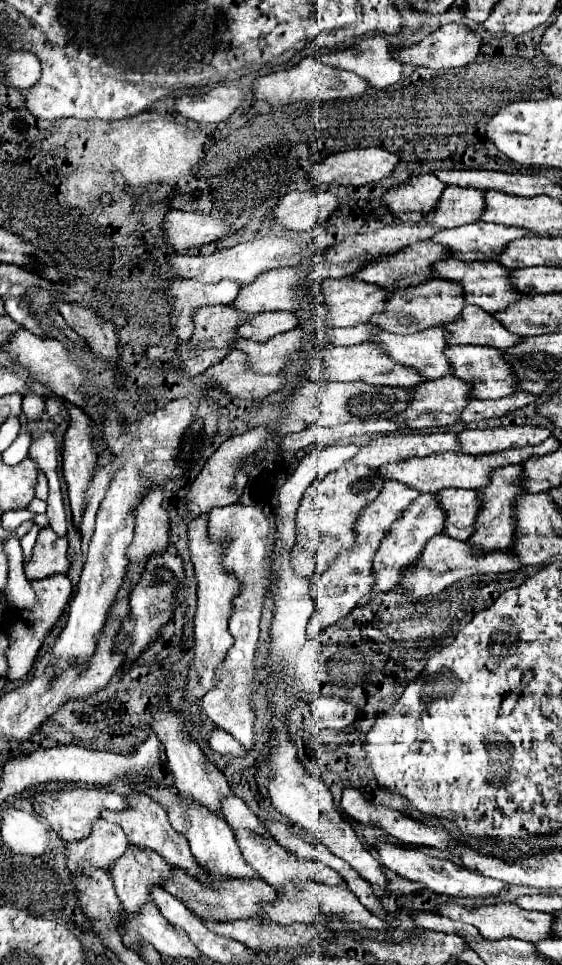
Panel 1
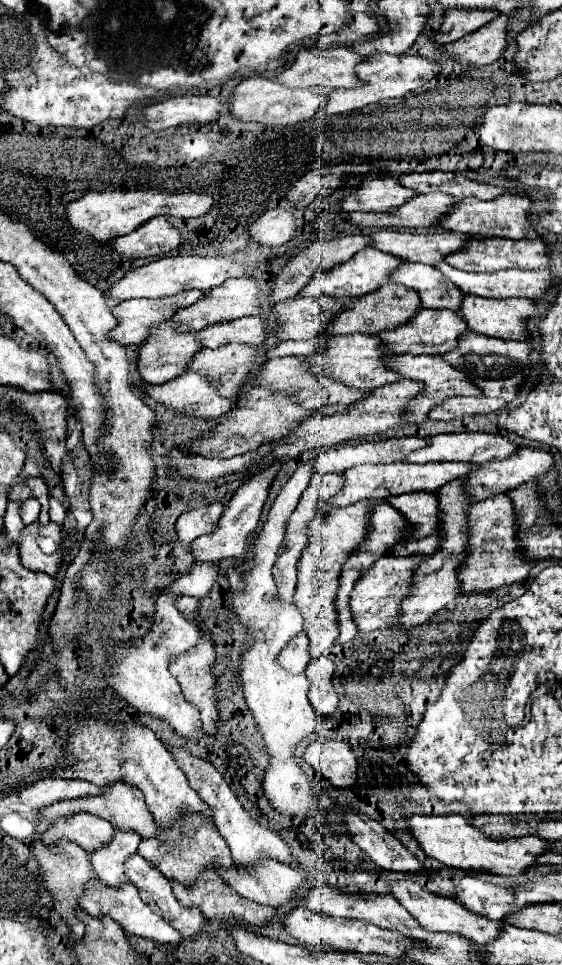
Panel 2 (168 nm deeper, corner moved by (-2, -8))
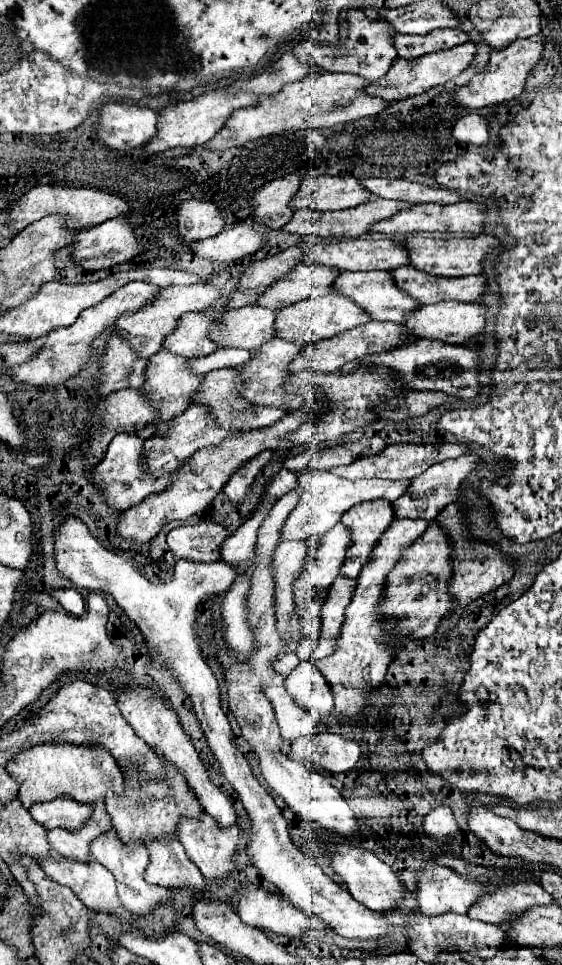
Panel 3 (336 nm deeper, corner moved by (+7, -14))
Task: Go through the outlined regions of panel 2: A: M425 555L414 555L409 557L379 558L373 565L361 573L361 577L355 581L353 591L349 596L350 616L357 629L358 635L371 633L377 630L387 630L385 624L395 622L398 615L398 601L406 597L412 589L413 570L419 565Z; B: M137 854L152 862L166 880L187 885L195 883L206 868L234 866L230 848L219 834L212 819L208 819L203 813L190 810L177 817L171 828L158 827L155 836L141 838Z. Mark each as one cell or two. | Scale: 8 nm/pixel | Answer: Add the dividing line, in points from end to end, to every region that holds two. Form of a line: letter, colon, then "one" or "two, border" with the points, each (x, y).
A: one
B: one

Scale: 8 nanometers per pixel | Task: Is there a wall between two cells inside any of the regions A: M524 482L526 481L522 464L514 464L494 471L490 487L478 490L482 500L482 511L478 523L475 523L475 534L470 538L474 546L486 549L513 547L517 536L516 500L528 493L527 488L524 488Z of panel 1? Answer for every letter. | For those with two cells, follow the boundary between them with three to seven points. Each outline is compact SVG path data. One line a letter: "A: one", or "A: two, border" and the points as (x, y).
A: one

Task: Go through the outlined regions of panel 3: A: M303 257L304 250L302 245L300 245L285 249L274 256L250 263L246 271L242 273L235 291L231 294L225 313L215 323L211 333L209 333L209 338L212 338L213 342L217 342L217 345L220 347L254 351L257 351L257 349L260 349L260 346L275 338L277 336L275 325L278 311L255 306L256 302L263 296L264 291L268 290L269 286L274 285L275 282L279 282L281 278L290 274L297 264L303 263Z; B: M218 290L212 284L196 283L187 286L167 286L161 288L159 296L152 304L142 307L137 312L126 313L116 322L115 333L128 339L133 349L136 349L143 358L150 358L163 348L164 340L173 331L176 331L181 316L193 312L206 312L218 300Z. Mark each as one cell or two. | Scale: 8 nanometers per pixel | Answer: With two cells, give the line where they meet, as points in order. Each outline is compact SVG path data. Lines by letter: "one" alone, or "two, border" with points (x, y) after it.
A: two, border (254, 305), (244, 305), (226, 310)
B: one

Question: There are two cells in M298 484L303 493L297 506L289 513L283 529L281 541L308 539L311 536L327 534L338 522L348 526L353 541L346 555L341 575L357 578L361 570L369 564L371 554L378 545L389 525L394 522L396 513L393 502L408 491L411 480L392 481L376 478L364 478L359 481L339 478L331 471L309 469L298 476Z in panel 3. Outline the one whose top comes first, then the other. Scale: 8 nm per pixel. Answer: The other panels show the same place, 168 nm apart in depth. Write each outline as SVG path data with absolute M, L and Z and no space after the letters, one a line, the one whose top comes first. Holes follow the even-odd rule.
M309 469L309 472L298 476L298 484L303 493L297 506L289 513L283 529L281 529L281 541L308 539L311 536L327 534L333 526L341 522L342 516L356 504L369 500L383 499L395 502L408 491L411 480L392 481L376 478L364 478L359 481L339 478L331 471L318 471Z
M383 499L356 504L342 516L341 521L348 526L353 541L341 567L343 577L360 576L361 570L369 564L374 548L395 517L393 502Z

